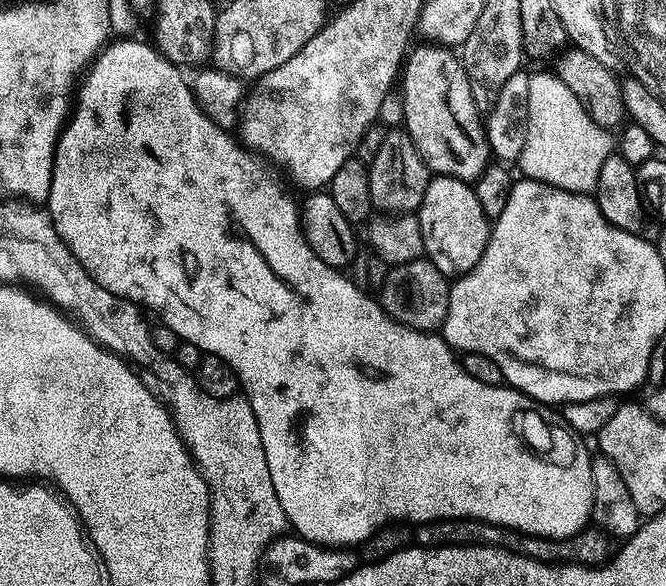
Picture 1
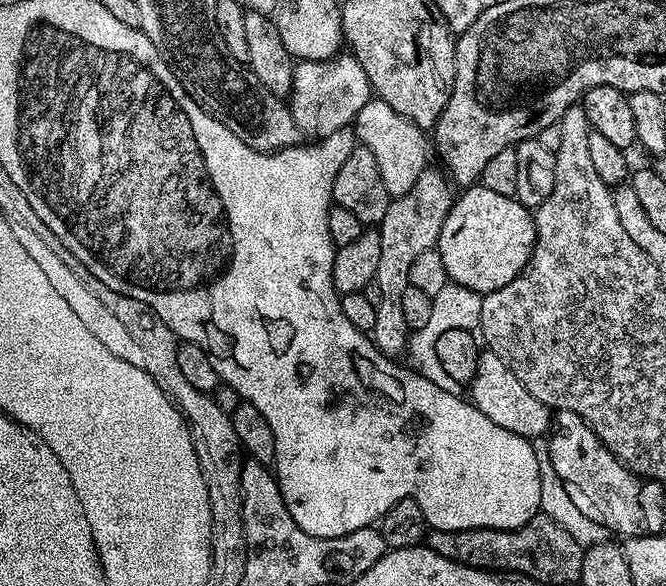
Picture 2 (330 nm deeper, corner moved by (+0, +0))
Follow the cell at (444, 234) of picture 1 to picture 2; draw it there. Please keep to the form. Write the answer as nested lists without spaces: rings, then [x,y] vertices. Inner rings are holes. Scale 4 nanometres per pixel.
[[[477,182],[461,192],[464,193],[461,196],[459,193],[453,199],[452,209],[446,214],[446,222],[442,222],[436,248],[451,283],[466,286],[466,290],[487,294],[506,286],[506,282],[514,282],[517,274],[528,265],[536,241],[536,222],[529,208],[520,204],[515,196],[498,194],[495,190],[484,187],[483,183]]]

